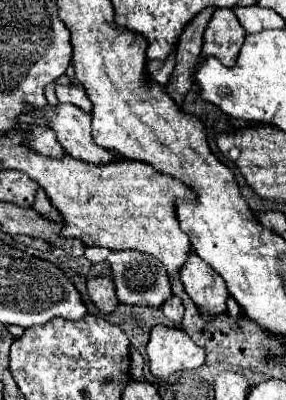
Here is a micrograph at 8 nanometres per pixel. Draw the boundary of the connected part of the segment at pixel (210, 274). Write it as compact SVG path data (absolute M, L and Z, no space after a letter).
M196 253L190 255L186 267L180 271L180 281L184 283L186 293L192 297L206 323L226 313L226 301L230 297L226 283Z

